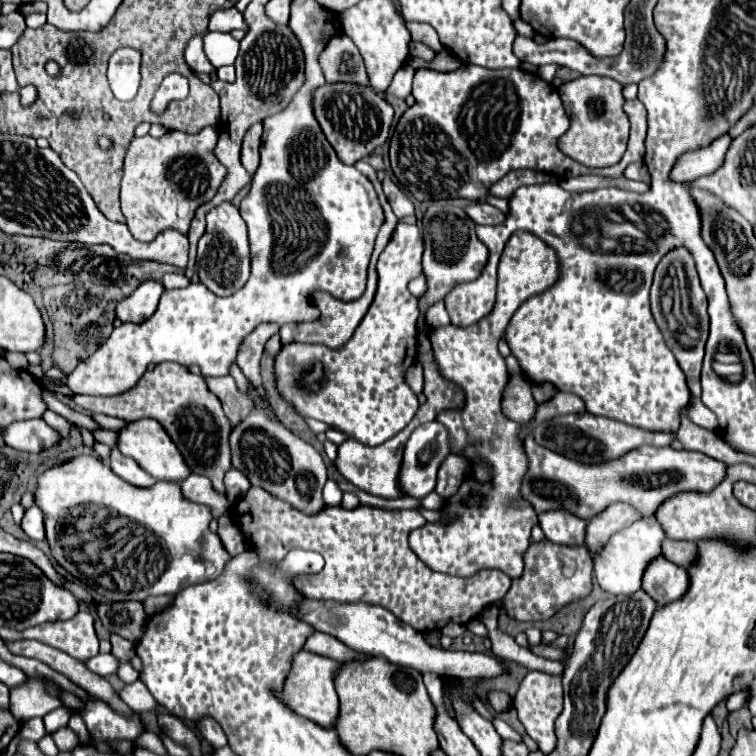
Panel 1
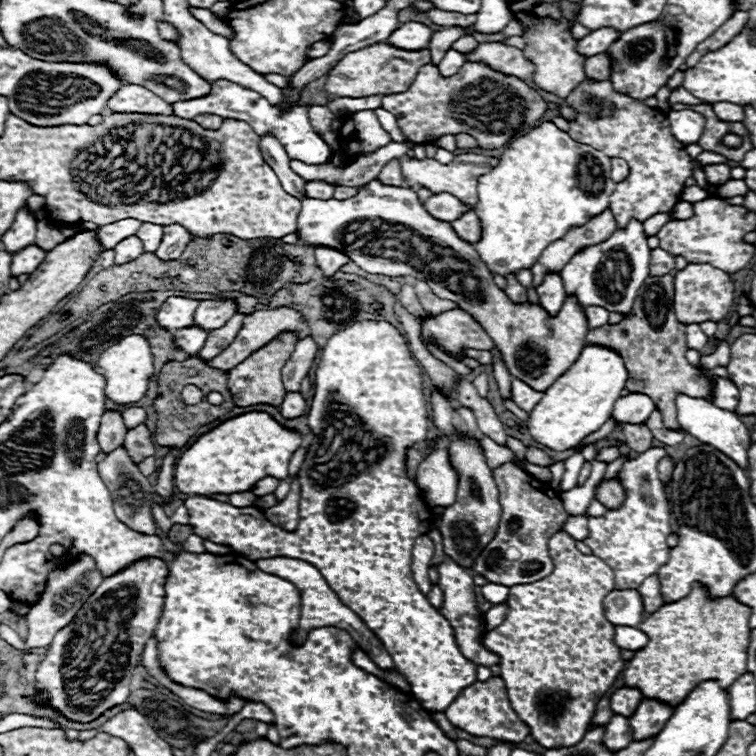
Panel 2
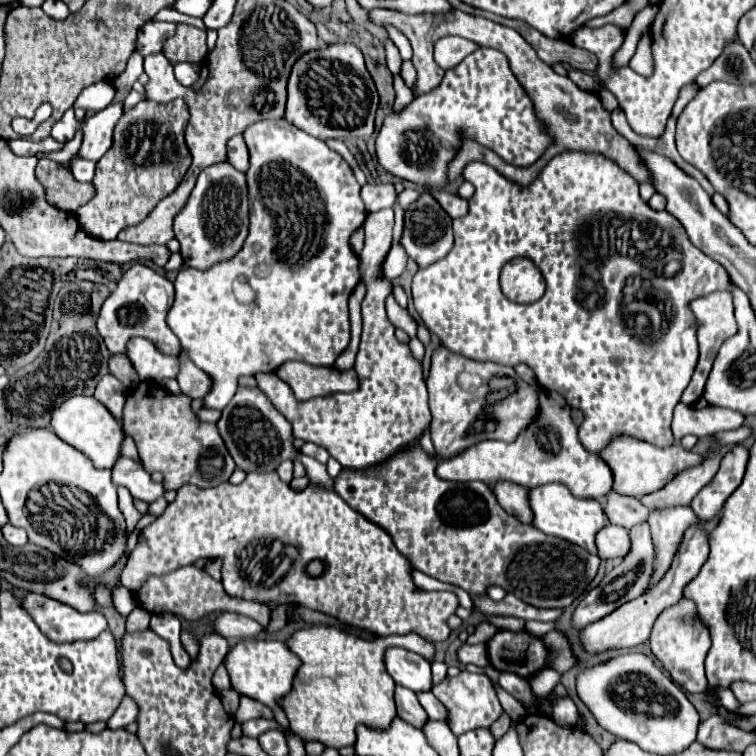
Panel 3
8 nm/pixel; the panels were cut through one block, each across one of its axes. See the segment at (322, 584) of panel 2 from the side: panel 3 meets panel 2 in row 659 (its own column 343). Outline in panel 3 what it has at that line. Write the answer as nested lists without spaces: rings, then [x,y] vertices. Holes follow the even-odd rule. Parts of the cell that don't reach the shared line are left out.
[[[284,362],[276,374],[290,384],[298,400],[308,400],[314,396],[324,396],[332,392],[352,392],[358,386],[354,370],[340,372],[338,368],[320,368],[304,362]]]

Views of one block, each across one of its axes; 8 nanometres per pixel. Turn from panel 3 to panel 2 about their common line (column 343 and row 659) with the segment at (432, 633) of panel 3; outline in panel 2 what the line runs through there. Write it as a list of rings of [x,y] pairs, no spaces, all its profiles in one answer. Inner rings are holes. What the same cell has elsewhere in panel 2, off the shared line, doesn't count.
[[[556,532],[548,540],[548,554],[554,570],[546,580],[520,584],[510,588],[504,622],[484,634],[484,646],[500,656],[500,676],[506,682],[510,704],[522,722],[530,728],[530,736],[546,750],[568,748],[582,740],[590,728],[598,698],[616,682],[624,668],[620,648],[614,644],[614,624],[604,618],[602,600],[614,590],[614,572],[604,560],[576,550],[576,540],[566,532]]]

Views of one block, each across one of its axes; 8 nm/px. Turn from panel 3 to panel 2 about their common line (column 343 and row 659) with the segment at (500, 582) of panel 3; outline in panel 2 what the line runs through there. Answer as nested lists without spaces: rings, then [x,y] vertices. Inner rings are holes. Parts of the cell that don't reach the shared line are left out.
[[[448,560],[448,562],[442,562],[438,564],[438,574],[440,574],[440,580],[438,580],[438,586],[442,588],[444,592],[444,608],[440,610],[452,624],[454,632],[456,632],[456,644],[460,646],[460,650],[464,652],[464,656],[480,666],[494,666],[498,664],[498,656],[490,650],[486,650],[480,642],[480,634],[484,632],[482,628],[482,614],[476,610],[476,600],[474,600],[474,582],[472,582],[472,574],[470,570],[458,566],[454,560]]]

